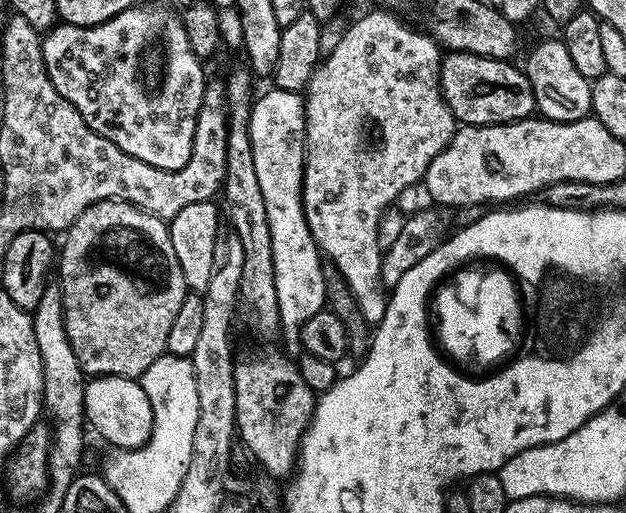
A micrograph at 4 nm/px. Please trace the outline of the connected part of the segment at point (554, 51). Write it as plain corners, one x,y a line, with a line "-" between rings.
564,40
539,42
523,62
523,68
535,91
536,112
544,120
571,123
592,114
593,87
590,78
579,75
571,55
567,55

